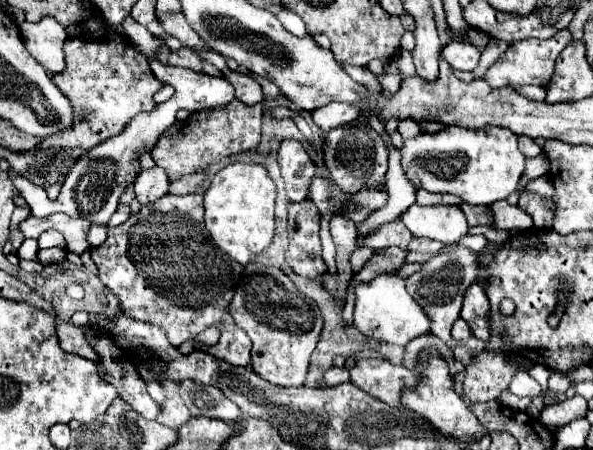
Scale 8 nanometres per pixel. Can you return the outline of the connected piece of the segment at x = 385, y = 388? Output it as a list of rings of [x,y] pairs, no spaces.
[[[360,359],[350,369],[350,381],[380,401],[400,407],[400,391],[416,383],[416,373],[384,359]]]

